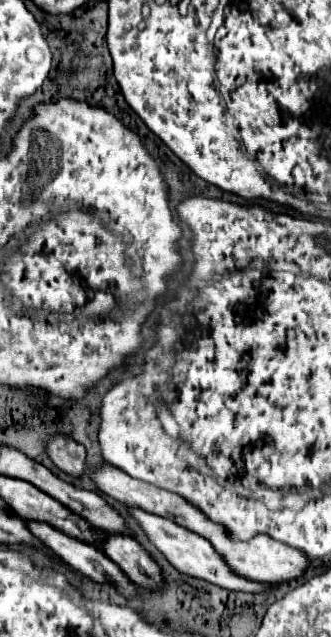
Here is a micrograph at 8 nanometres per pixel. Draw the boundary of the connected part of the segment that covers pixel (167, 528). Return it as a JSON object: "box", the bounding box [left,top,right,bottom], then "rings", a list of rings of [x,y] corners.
{"box":[131,509,273,593],"rings":[[[131,509],[133,517],[139,521],[139,525],[143,527],[143,531],[149,535],[149,539],[155,543],[155,547],[171,561],[171,565],[179,571],[179,573],[185,573],[185,575],[191,575],[191,577],[197,577],[197,579],[205,579],[213,585],[219,585],[223,589],[229,589],[229,591],[243,591],[243,593],[265,593],[269,591],[273,585],[269,583],[259,583],[259,581],[251,581],[247,577],[241,577],[237,573],[231,571],[231,567],[225,563],[225,559],[215,551],[215,547],[203,539],[201,535],[195,535],[191,533],[189,529],[185,527],[179,527],[177,523],[171,523],[169,519],[161,519],[157,515],[151,515],[151,513],[145,513],[141,509]]]}

